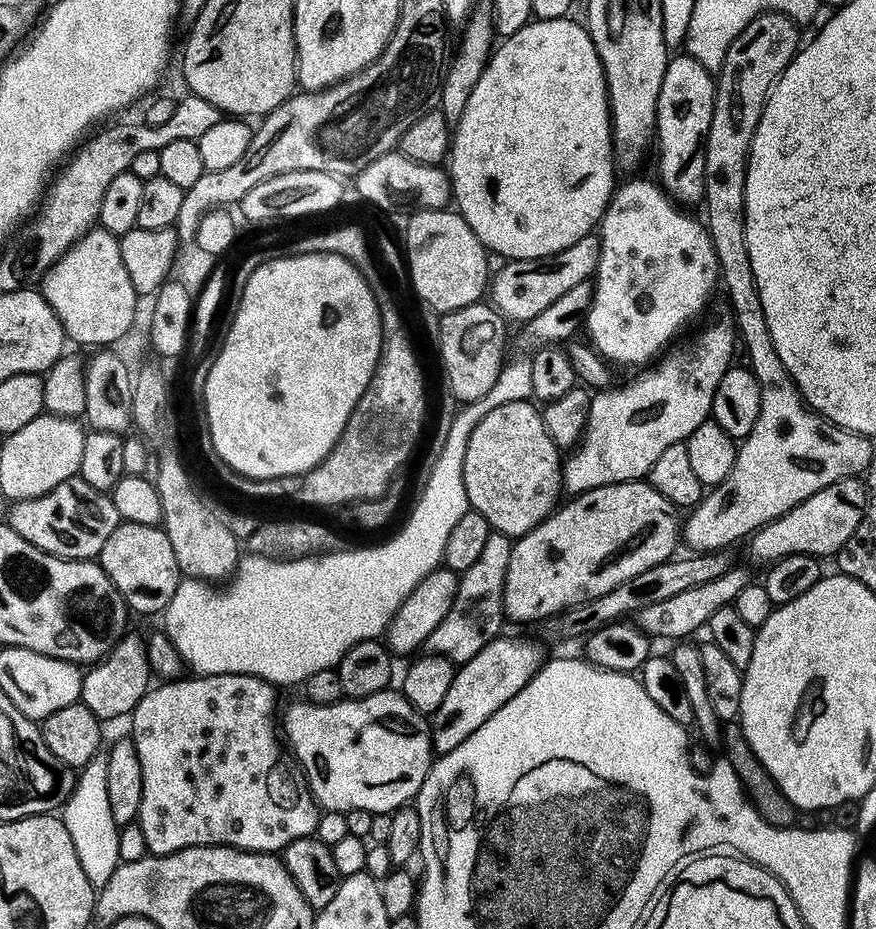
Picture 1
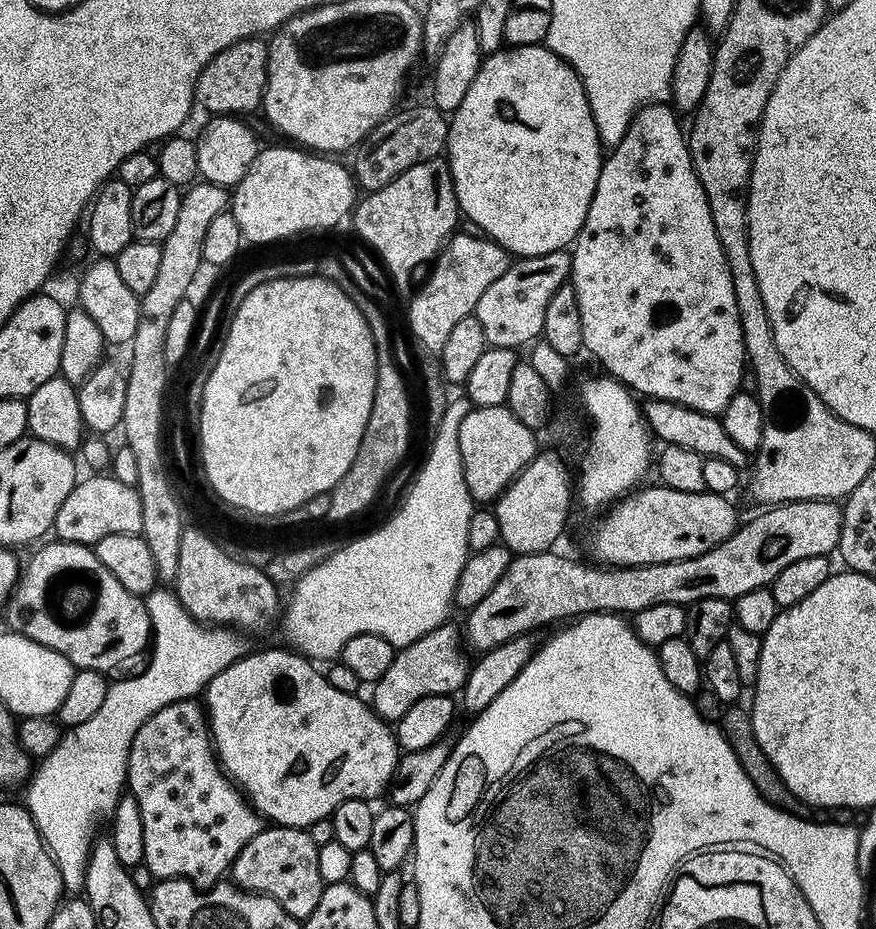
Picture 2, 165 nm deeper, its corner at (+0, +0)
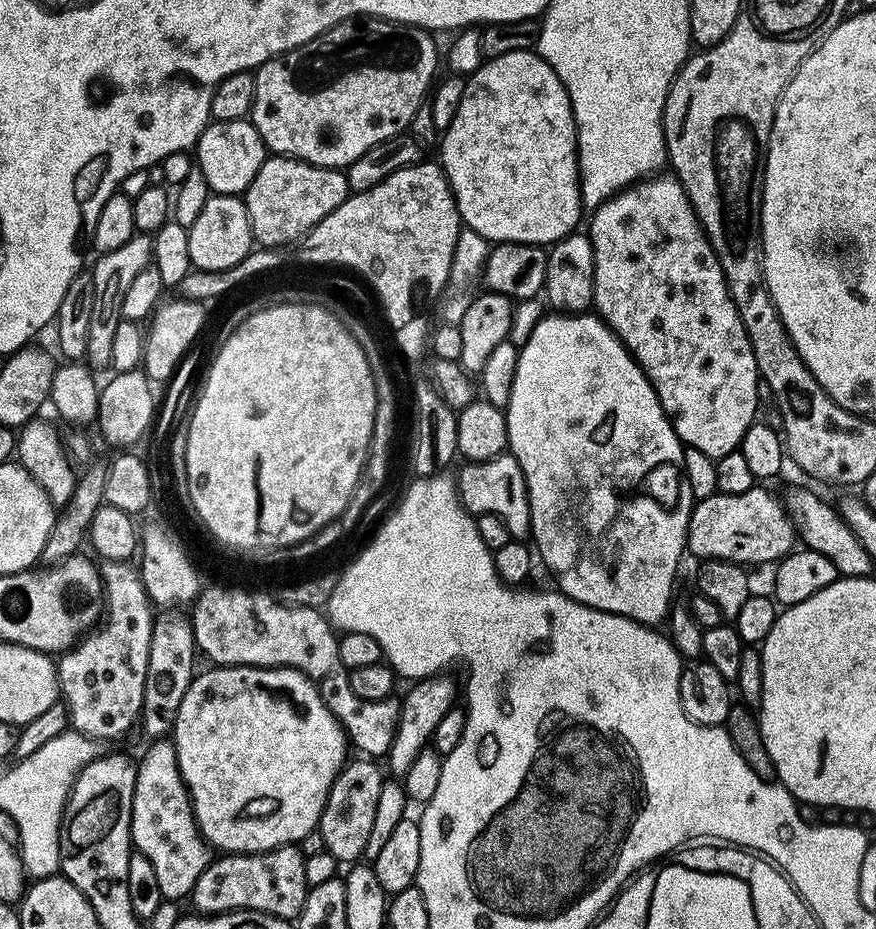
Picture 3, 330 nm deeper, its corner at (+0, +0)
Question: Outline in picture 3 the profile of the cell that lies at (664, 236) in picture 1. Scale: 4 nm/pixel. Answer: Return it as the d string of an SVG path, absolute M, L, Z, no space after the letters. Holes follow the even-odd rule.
M667 175L641 179L625 188L623 192L609 196L599 208L591 213L590 236L593 246L596 247L596 256L594 255L596 265L594 308L604 323L616 333L620 343L632 353L632 359L643 368L648 379L652 381L652 385L656 387L658 398L662 402L665 412L668 413L668 421L672 423L672 428L676 431L676 437L680 439L680 443L694 450L702 450L702 454L706 454L711 460L718 461L726 454L739 449L746 430L757 419L756 407L760 404L762 377L760 369L756 366L756 355L752 349L752 341L748 339L745 317L742 315L741 309L737 308L731 292L728 291L728 280L725 278L724 272L716 271L716 265L719 262L712 249L712 243L708 241L704 227L700 225L700 220L692 208L686 190L675 175Z

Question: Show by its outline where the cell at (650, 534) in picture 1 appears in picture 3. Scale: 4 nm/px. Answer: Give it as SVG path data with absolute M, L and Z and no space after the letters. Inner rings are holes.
M753 486L750 490L746 490L746 494L722 492L705 500L696 500L688 523L687 551L704 560L731 560L732 563L741 566L768 563L771 565L773 562L783 560L793 551L792 539L796 540L798 533L784 504L777 497L775 500L764 488L767 487Z

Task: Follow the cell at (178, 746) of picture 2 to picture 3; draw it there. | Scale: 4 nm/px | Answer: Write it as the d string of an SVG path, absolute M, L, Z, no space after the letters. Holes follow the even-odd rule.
M171 739L153 740L136 765L136 785L132 799L132 843L154 865L158 886L166 900L177 902L191 897L194 882L210 863L210 845L196 826L192 797L176 761L176 746Z

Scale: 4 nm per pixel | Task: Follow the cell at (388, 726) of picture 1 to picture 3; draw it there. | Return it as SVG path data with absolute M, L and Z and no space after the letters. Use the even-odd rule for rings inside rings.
M212 666L209 672L201 671L193 679L191 686L182 698L182 706L176 711L176 727L174 743L176 761L192 797L192 809L196 815L196 826L200 835L208 841L213 849L221 848L224 854L243 854L246 852L269 852L280 848L283 844L296 844L306 834L317 831L320 815L326 806L326 798L330 794L336 775L344 767L350 756L350 741L344 734L344 728L334 718L334 714L326 706L312 679L293 668L251 668L250 666Z

